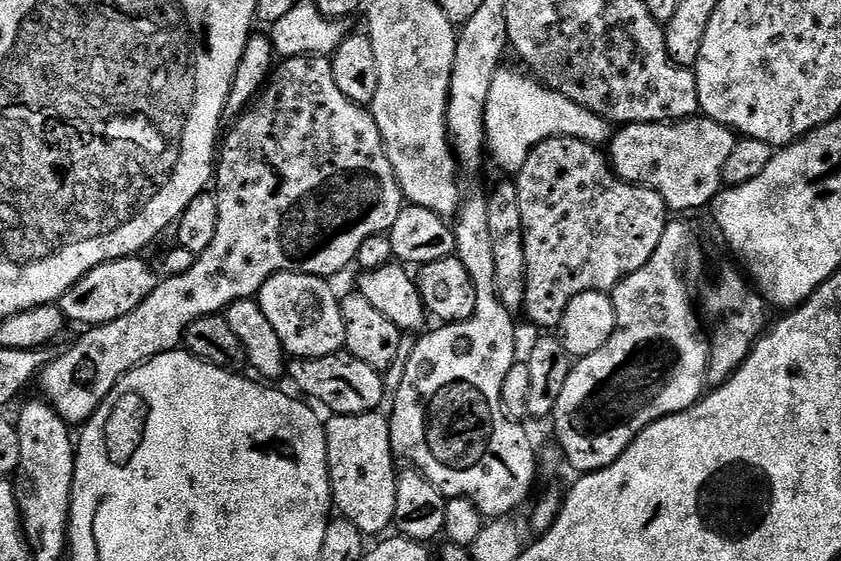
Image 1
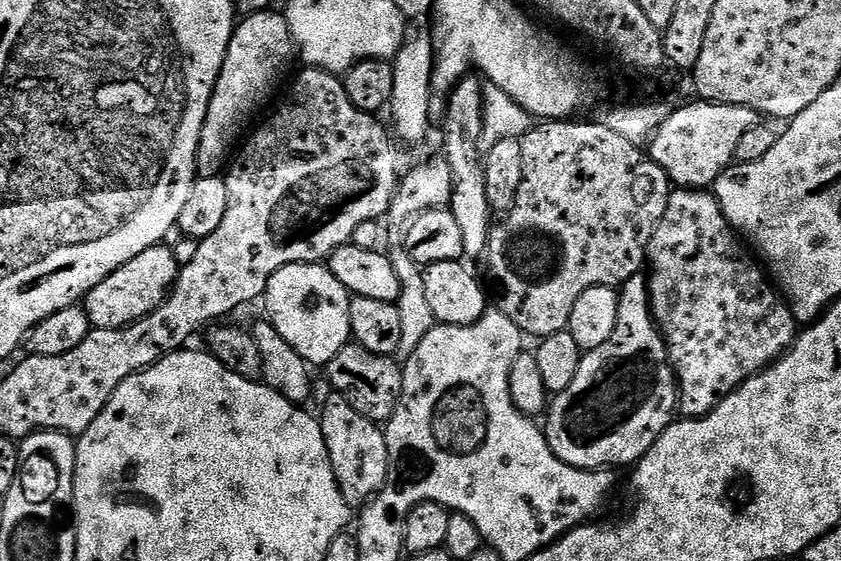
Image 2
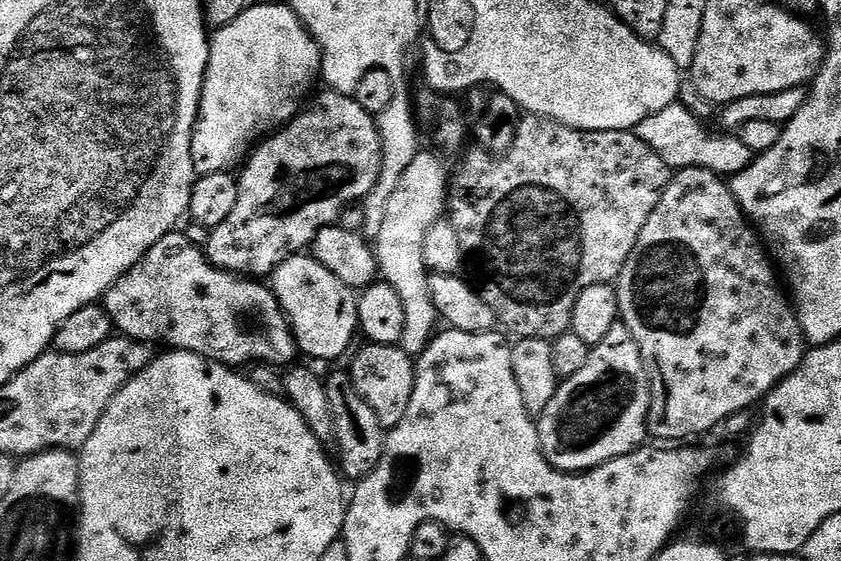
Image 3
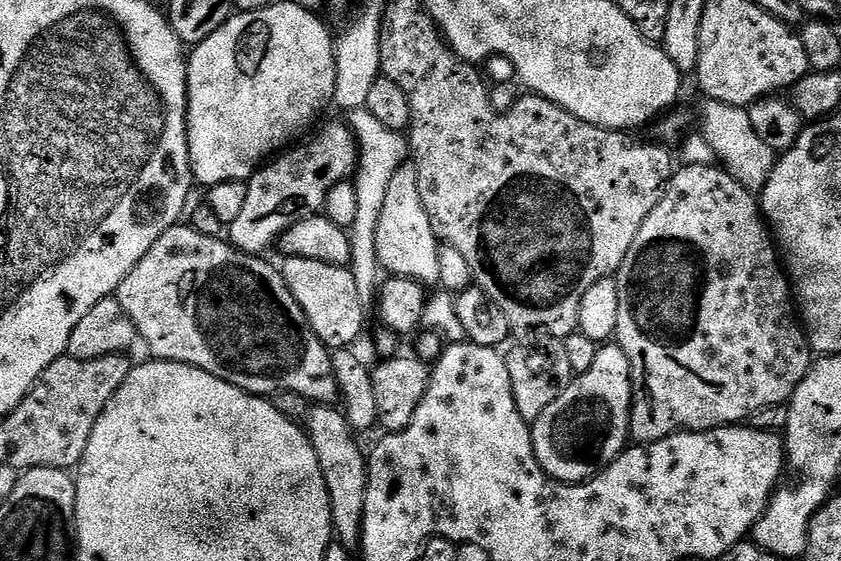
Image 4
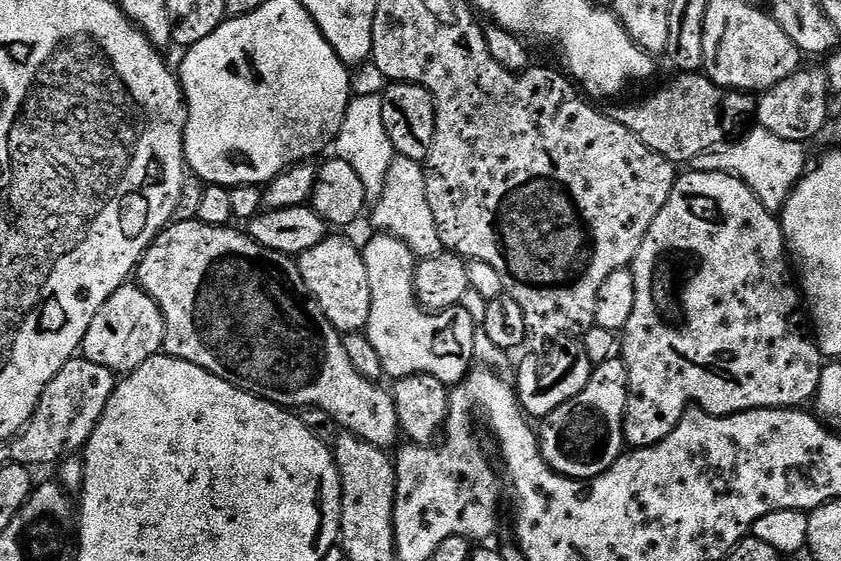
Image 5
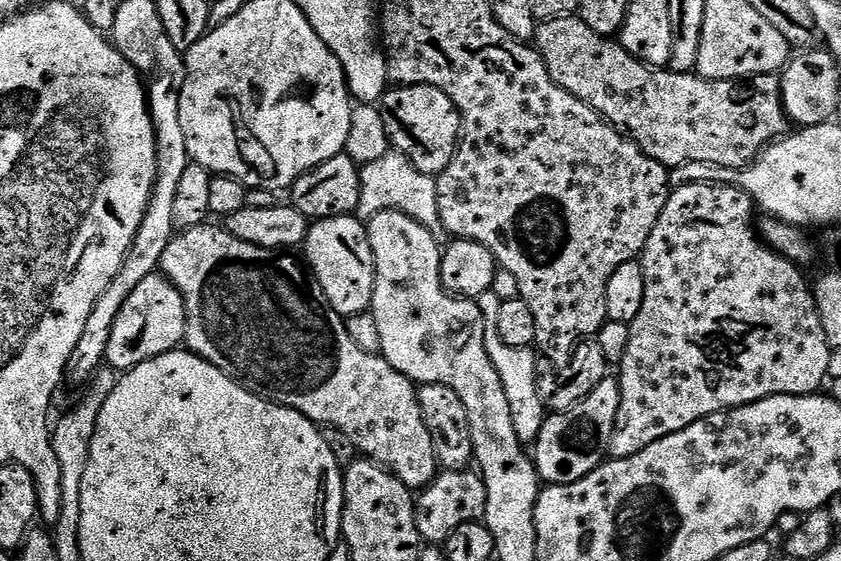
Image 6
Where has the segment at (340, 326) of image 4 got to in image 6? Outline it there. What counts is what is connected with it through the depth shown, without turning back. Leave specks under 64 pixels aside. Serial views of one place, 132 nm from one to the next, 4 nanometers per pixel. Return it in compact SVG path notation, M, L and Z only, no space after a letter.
M355 215L315 221L304 239L302 255L318 278L330 306L339 316L347 318L371 309L376 267L365 221Z

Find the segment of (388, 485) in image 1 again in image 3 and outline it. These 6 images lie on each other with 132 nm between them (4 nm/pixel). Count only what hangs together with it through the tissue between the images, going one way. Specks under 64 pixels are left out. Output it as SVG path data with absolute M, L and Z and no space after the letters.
M347 371L336 372L326 380L326 394L330 398L330 414L334 418L334 445L340 451L338 468L352 482L365 480L378 466L384 453L384 437L386 429L378 422L378 414L366 406L362 394L354 386L351 375Z

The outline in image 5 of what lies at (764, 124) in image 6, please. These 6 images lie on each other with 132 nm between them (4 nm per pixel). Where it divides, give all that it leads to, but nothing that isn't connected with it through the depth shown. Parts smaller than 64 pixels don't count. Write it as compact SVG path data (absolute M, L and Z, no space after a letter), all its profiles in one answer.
M686 72L676 74L669 84L662 85L657 92L633 104L611 109L610 115L622 126L626 126L630 134L650 146L650 150L662 154L662 158L671 160L677 166L683 166L698 154L709 152L725 143L729 139L728 132L735 128L743 129L753 119L755 111L756 100L751 95L727 92L703 74Z

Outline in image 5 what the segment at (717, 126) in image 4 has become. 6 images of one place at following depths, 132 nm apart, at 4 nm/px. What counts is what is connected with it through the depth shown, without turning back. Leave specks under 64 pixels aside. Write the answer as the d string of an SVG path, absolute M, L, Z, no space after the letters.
M759 126L749 127L747 132L748 136L741 140L733 139L695 156L690 162L691 171L737 176L760 199L768 212L779 213L809 167L810 159L804 149L807 147L798 140L778 138L778 134L770 134L770 130Z

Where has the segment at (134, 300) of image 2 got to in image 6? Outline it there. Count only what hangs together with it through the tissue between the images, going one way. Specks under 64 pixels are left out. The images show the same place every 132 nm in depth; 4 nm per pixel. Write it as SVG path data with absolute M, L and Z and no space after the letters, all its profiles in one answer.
M205 222L199 224L197 228L185 228L177 231L176 235L172 237L170 246L166 246L166 254L162 254L162 262L159 266L159 271L171 280L184 299L186 306L184 344L187 351L195 352L206 362L218 366L218 370L225 372L231 380L240 381L243 388L249 388L254 395L261 396L264 400L272 400L276 404L283 404L286 408L298 410L307 420L311 420L317 426L342 430L342 434L347 434L356 443L356 451L361 457L373 460L376 464L383 464L409 490L427 488L438 475L440 460L436 457L436 443L426 426L426 418L422 414L417 385L413 384L410 378L406 378L406 374L394 370L394 366L390 366L390 362L386 362L383 356L375 352L368 352L362 346L358 346L358 342L354 342L354 338L350 338L345 317L339 316L330 306L318 278L312 273L308 261L304 259L303 255L287 248L254 246L250 242L242 242L238 238L234 238L234 234L230 234L223 227L211 228L210 225L211 223Z

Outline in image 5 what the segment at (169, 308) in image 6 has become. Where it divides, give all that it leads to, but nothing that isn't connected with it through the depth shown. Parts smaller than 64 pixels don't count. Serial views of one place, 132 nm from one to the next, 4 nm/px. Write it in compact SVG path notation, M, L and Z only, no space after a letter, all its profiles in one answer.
M129 282L114 290L114 294L102 302L98 314L94 314L90 330L86 330L82 356L90 362L98 362L98 366L106 366L111 372L127 374L142 366L142 362L150 357L161 355L165 334L162 310L154 298L150 298L143 288Z

